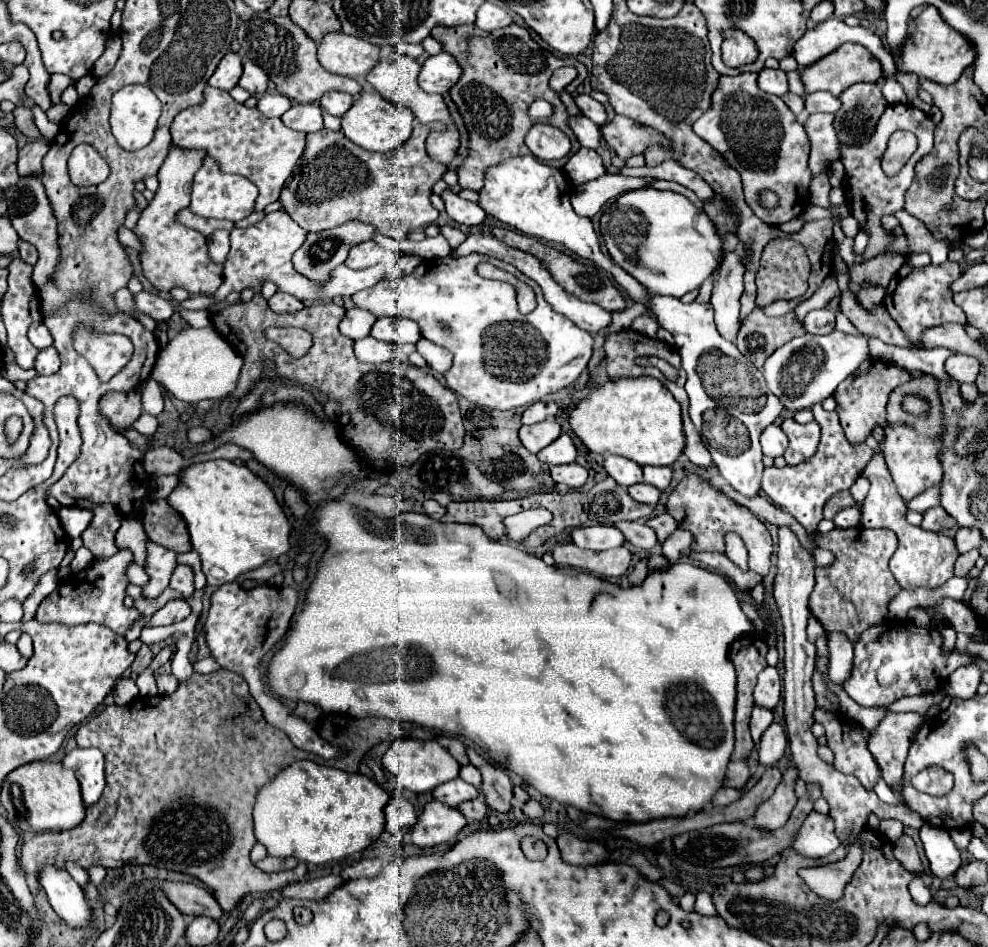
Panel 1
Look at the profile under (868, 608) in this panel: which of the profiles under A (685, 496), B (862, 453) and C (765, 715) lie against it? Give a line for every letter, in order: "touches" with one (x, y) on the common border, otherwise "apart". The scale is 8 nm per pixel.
A: touches (741, 505)
B: touches (789, 513)
C: apart

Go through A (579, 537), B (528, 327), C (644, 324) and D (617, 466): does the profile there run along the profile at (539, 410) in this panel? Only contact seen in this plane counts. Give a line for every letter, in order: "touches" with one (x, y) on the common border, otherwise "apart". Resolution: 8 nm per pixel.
A: apart
B: touches (537, 400)
C: apart
D: apart

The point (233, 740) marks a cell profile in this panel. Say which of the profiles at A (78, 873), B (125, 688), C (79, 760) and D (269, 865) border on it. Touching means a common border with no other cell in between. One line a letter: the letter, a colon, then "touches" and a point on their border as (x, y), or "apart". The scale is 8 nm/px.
A: touches (74, 862)
B: touches (128, 703)
C: touches (103, 769)
D: touches (273, 871)

